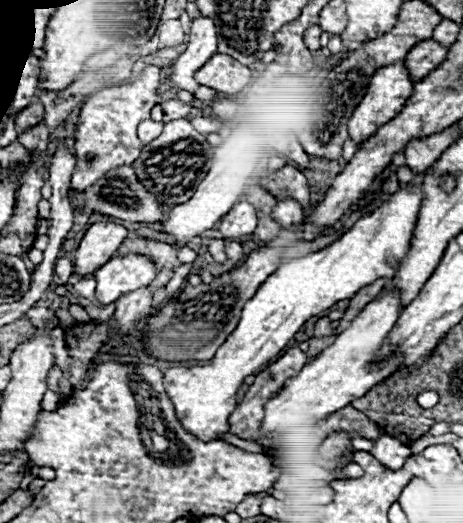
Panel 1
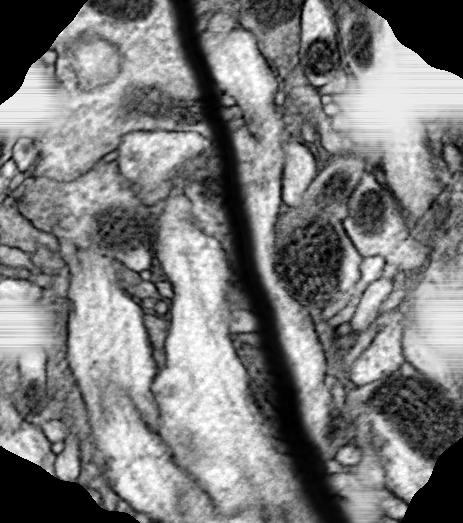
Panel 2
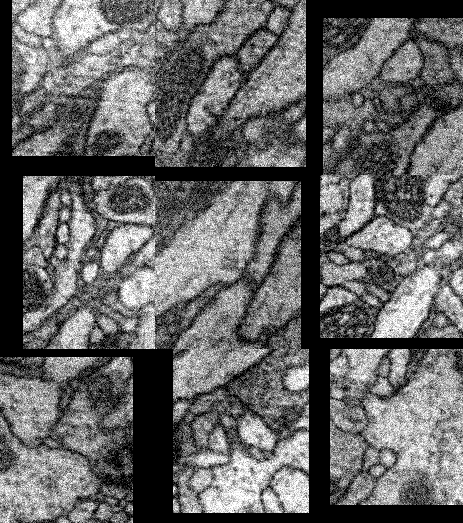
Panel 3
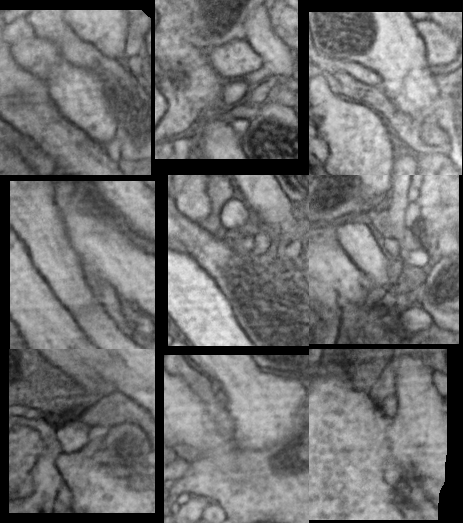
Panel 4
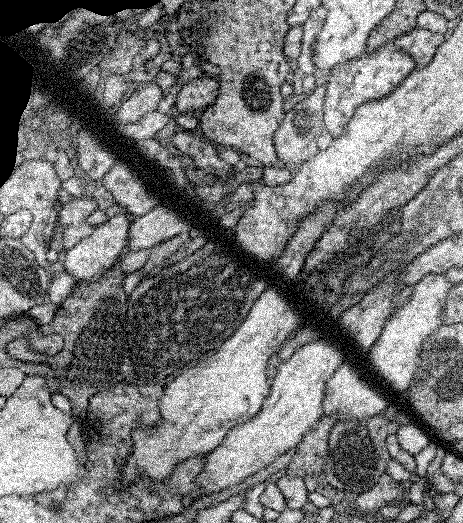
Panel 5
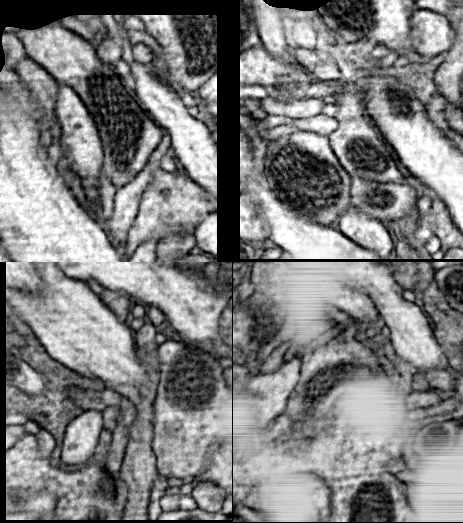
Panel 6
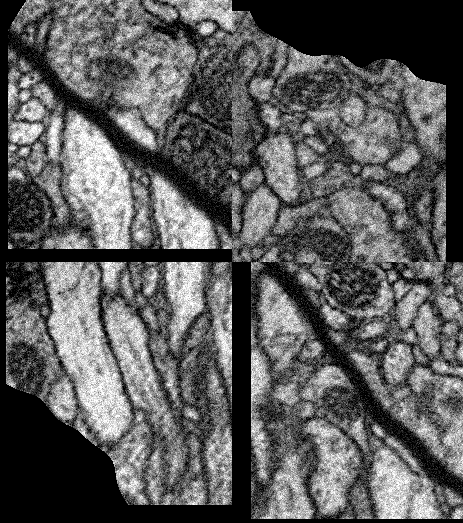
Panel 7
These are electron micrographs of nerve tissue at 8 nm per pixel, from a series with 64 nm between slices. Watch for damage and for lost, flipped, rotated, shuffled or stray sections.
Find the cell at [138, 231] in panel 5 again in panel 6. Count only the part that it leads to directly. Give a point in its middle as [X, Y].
[357, 306]

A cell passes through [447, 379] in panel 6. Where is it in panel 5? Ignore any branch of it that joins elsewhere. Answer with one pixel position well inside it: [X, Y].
[5, 382]

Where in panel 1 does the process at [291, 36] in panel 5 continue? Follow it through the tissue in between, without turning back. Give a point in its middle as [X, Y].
[312, 36]

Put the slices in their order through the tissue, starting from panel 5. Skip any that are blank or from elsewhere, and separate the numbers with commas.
5, 7, 4, 1, 3, 2, 6

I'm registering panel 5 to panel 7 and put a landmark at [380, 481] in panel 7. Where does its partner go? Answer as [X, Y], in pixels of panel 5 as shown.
[349, 42]

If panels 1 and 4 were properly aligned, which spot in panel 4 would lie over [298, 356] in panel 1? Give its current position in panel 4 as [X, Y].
[170, 360]

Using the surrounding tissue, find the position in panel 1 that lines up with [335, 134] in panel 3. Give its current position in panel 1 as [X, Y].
[166, 289]

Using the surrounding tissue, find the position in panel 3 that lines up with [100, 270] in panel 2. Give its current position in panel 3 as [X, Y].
[188, 370]

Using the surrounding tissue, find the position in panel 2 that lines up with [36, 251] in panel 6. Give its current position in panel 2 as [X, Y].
[183, 418]

